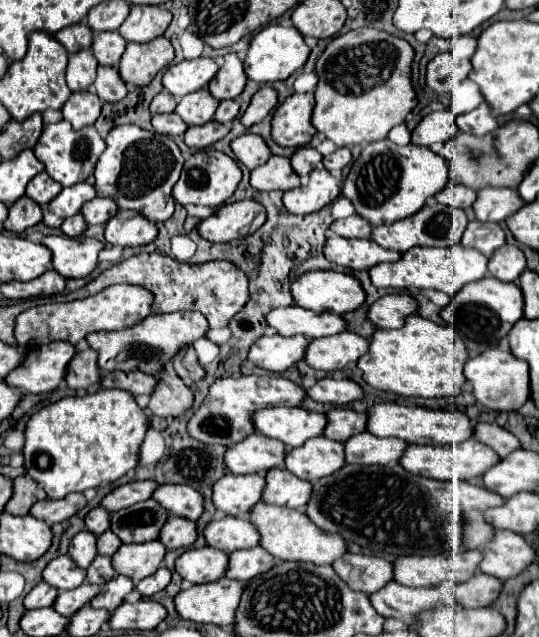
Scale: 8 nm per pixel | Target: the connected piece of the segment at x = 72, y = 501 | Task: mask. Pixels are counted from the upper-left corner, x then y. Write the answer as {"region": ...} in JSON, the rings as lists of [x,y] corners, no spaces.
{"region":[[[72,493],[72,495],[66,495],[64,499],[58,499],[58,501],[50,501],[50,499],[36,501],[30,509],[30,515],[46,521],[48,525],[52,525],[52,523],[60,523],[60,521],[72,517],[84,505],[86,505],[84,495],[82,493]]]}

